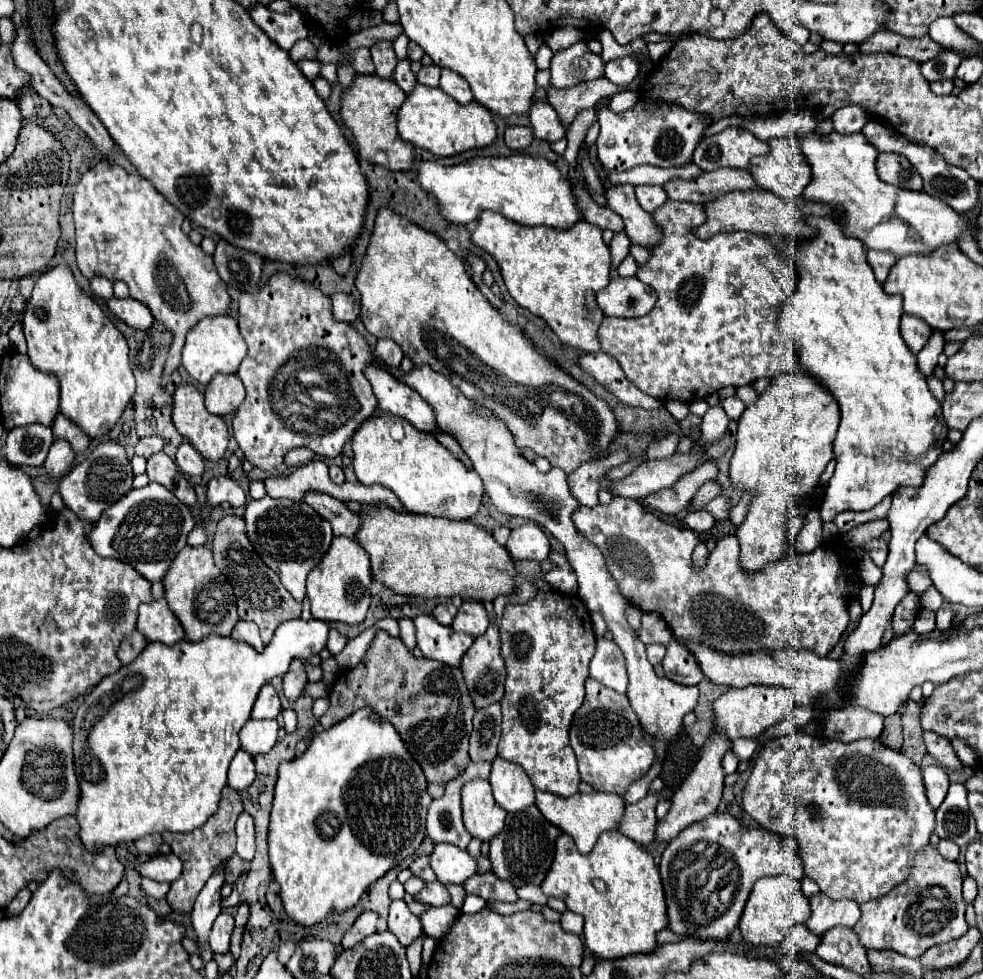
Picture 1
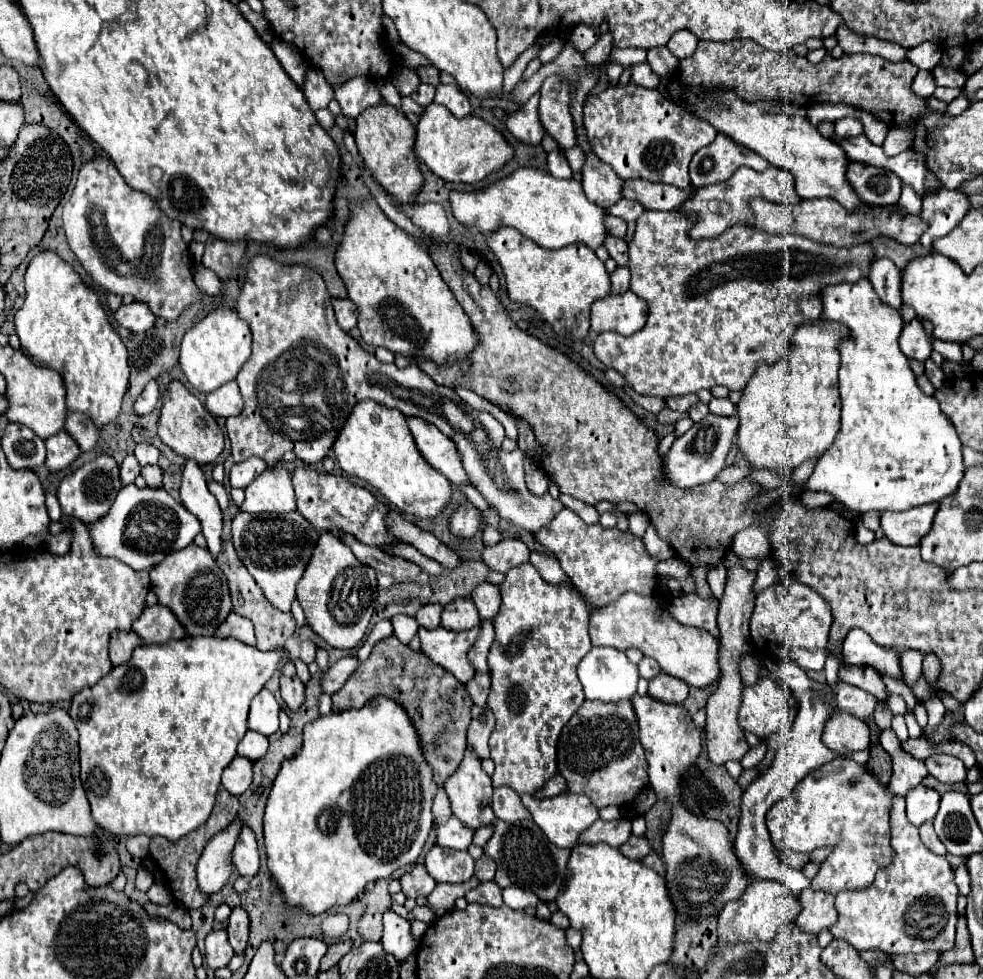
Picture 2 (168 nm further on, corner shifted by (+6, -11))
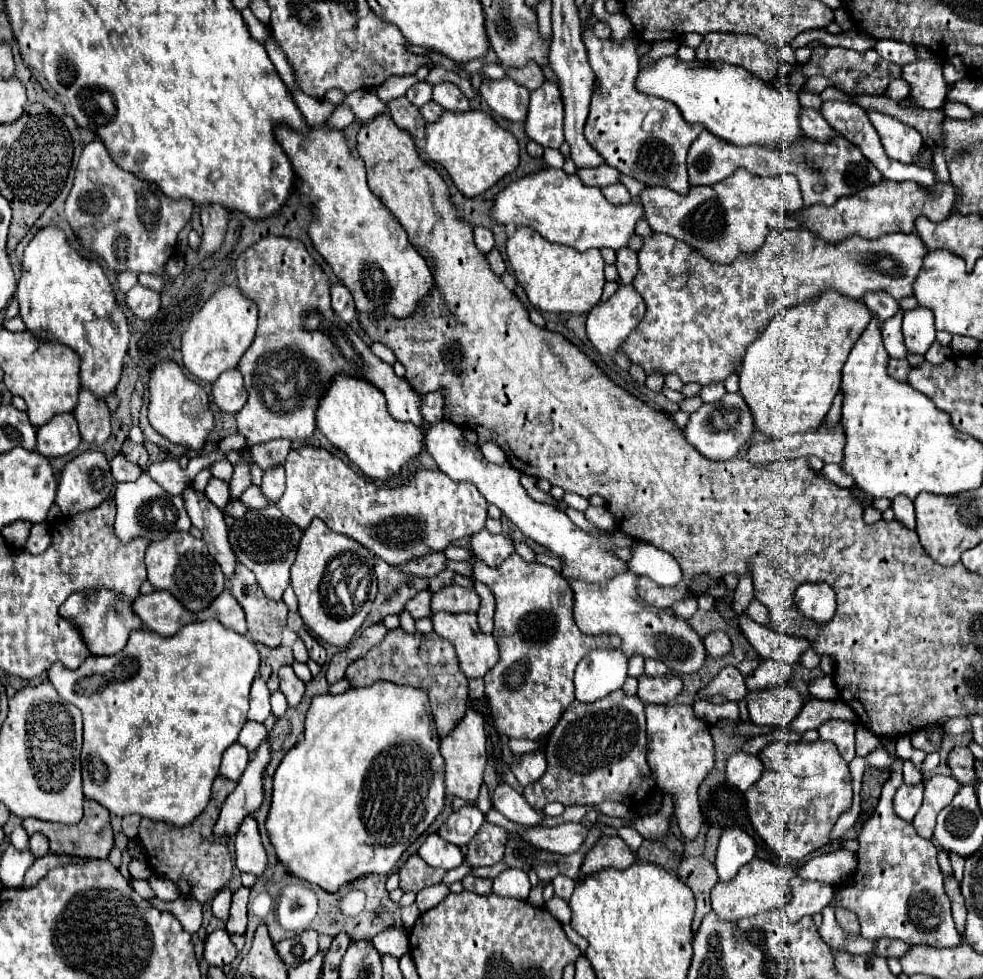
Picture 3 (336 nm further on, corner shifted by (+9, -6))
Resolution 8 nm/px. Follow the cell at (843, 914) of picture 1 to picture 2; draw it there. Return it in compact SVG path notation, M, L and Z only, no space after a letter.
M805 888L799 894L799 902L803 906L803 912L795 920L795 924L809 934L819 934L821 930L829 930L833 924L837 924L837 908L835 898L829 894L813 894L809 888Z

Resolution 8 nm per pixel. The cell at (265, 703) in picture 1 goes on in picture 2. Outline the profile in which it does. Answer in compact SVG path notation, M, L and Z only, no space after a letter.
M263 688L251 702L249 728L263 736L271 736L279 728L277 714L279 714L279 704L277 704L275 696Z

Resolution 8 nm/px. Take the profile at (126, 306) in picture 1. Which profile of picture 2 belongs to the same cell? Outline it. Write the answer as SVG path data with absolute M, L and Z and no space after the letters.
M131 302L131 304L115 310L115 320L119 326L141 334L153 326L155 316L149 314L149 308L143 302Z

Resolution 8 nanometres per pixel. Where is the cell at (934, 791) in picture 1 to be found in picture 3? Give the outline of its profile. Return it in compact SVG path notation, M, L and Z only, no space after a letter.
M900 785L894 793L894 813L904 821L912 821L922 805L922 797L924 797L922 785L916 787Z

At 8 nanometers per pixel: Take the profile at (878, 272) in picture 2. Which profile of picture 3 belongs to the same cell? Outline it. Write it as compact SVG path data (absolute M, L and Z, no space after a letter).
M866 293L864 303L878 317L878 321L886 321L898 313L898 301L894 301L888 293Z

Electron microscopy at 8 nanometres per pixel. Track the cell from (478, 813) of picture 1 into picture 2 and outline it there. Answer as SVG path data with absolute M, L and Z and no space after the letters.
M471 750L465 752L459 770L449 778L449 782L445 782L443 788L451 800L453 816L457 816L469 830L475 832L497 820L491 808L491 778L483 772L481 762L477 762Z

